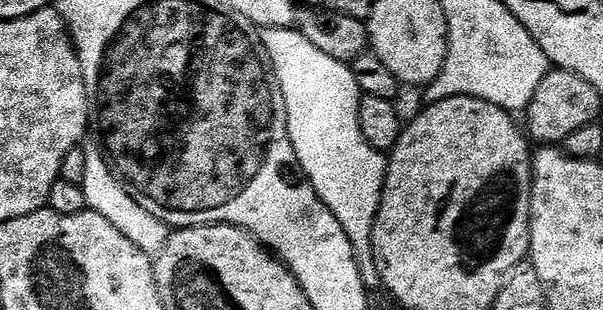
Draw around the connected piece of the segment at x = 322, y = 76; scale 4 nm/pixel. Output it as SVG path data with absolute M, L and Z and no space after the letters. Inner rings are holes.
M298 28L264 29L261 33L263 47L277 75L277 83L281 87L281 95L287 108L287 126L289 139L293 143L293 151L299 160L307 180L317 191L317 195L333 211L337 223L349 235L349 243L353 243L353 251L357 259L357 267L361 271L361 279L369 291L380 288L379 273L375 269L375 261L371 257L371 236L375 226L375 216L379 204L383 201L383 184L387 178L388 158L378 153L369 143L365 143L365 135L361 135L359 122L359 84L353 75L350 64L338 61L325 51L313 47L309 39L299 32Z

